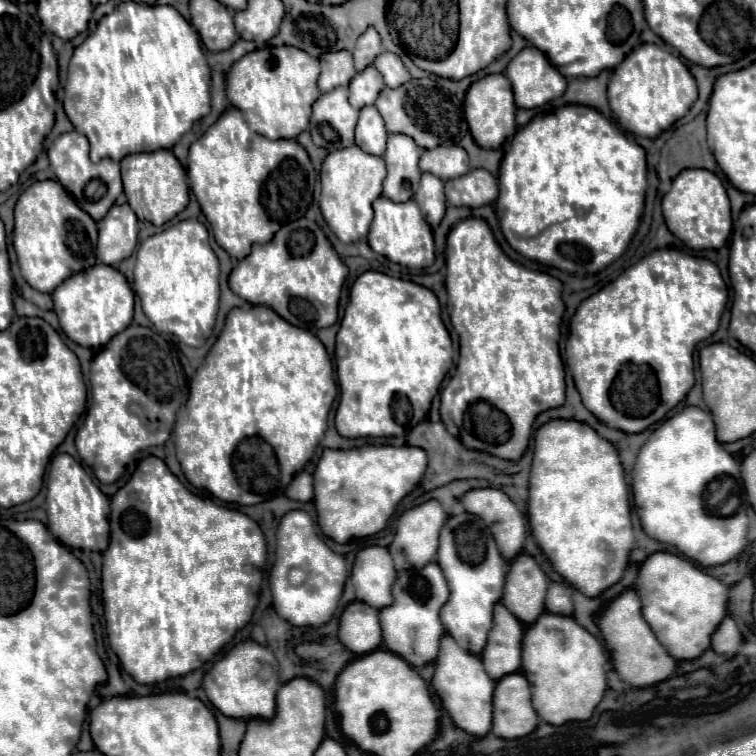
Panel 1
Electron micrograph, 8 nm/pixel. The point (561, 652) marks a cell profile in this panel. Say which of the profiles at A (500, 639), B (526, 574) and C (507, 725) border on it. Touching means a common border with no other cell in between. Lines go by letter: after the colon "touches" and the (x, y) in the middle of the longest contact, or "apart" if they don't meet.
A: touches (521, 649)
B: touches (536, 620)
C: touches (530, 694)

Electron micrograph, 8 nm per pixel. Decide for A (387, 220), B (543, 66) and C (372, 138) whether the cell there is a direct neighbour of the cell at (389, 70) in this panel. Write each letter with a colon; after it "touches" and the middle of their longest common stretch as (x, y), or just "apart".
A: apart
B: apart
C: apart

